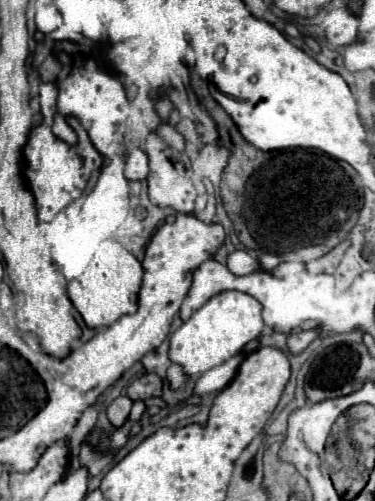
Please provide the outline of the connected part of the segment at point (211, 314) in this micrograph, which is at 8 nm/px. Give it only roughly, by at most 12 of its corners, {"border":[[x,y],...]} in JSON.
{"border":[[226,290],[170,338],[194,382],[264,328],[262,304]]}

